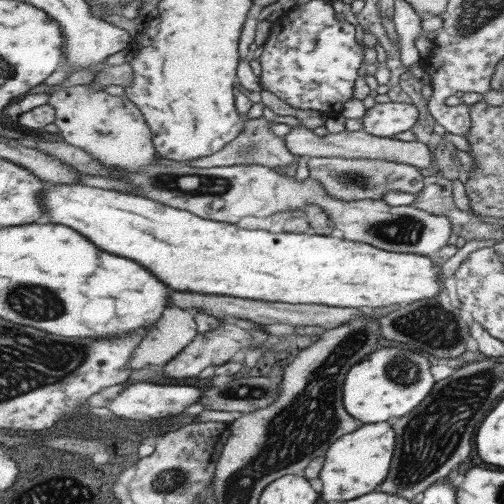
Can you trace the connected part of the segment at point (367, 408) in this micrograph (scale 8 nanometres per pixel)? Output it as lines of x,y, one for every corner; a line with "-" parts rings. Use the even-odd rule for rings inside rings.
380,347
375,351
363,357
359,362
353,364
344,376
343,382
343,405
349,416
357,418
365,424
369,422
385,422
392,421
401,416
405,416
411,412
429,394
434,383
434,378
429,370
429,362
427,358
409,352
409,350
401,350
396,347

